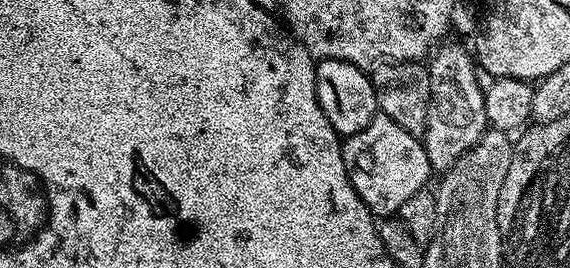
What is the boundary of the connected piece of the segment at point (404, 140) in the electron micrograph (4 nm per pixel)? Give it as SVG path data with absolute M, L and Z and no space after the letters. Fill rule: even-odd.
M381 115L374 117L372 123L364 127L364 131L345 138L342 154L352 187L375 215L397 214L398 209L404 207L408 199L412 199L412 195L427 188L426 180L432 177L425 144L404 131L400 123Z

